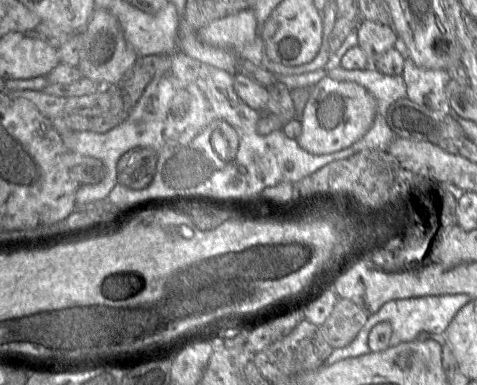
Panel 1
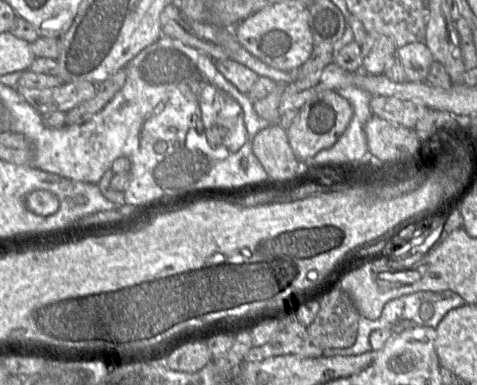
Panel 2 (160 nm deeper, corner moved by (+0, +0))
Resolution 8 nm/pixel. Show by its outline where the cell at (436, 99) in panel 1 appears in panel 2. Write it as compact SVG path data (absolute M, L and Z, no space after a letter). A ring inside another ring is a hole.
M424 41L412 42L397 47L396 56L404 67L407 80L414 82L426 81L434 58Z

